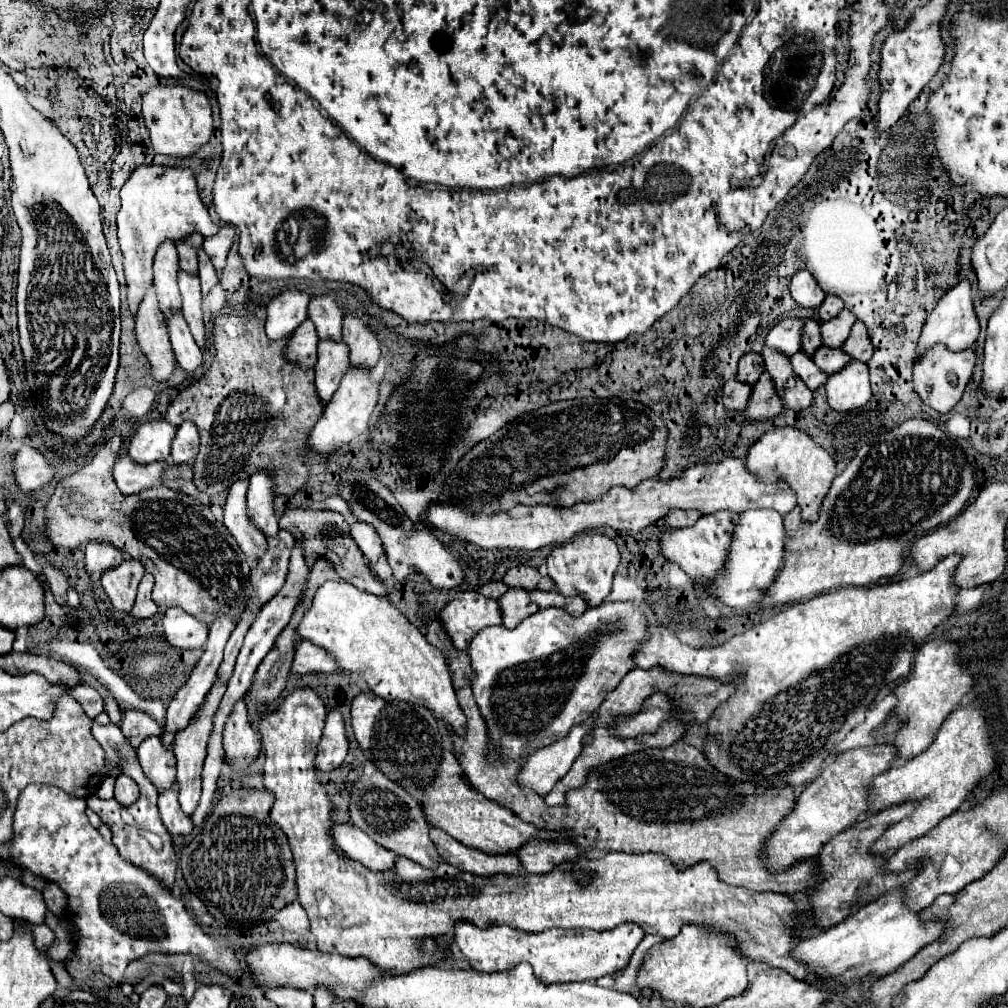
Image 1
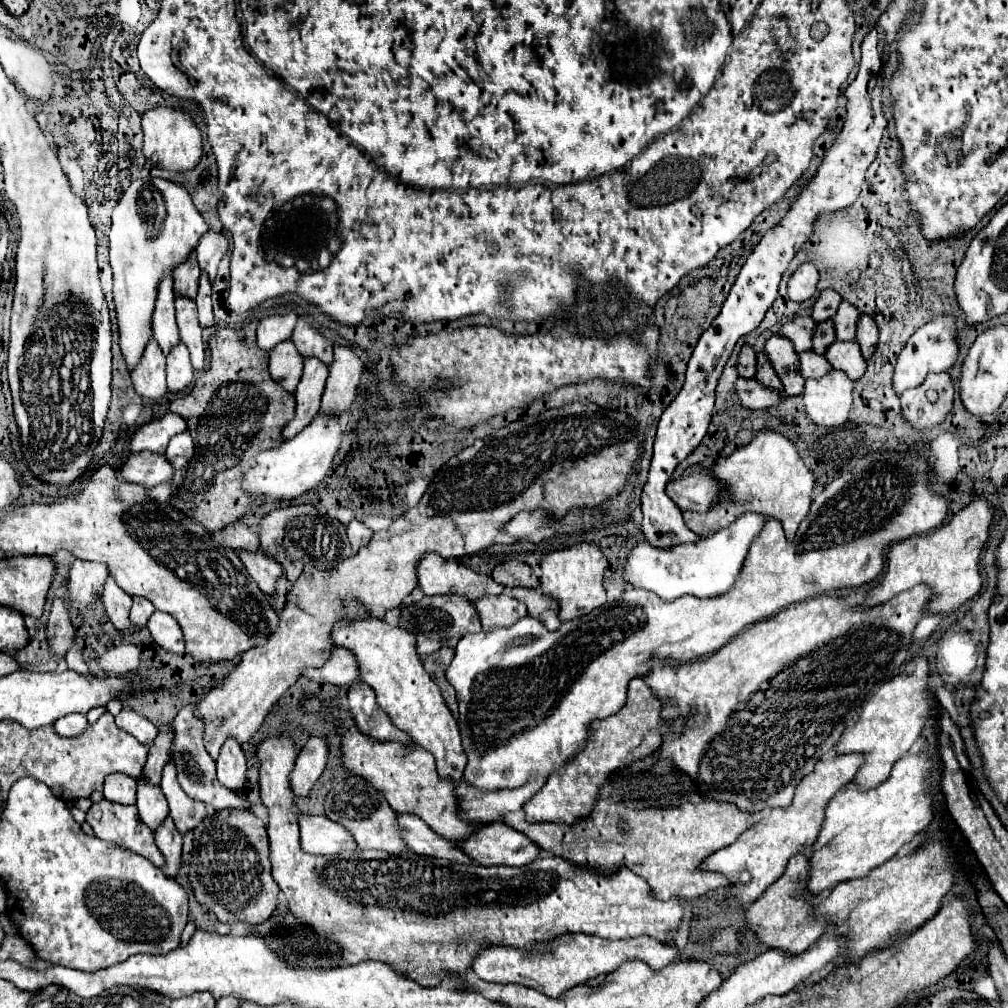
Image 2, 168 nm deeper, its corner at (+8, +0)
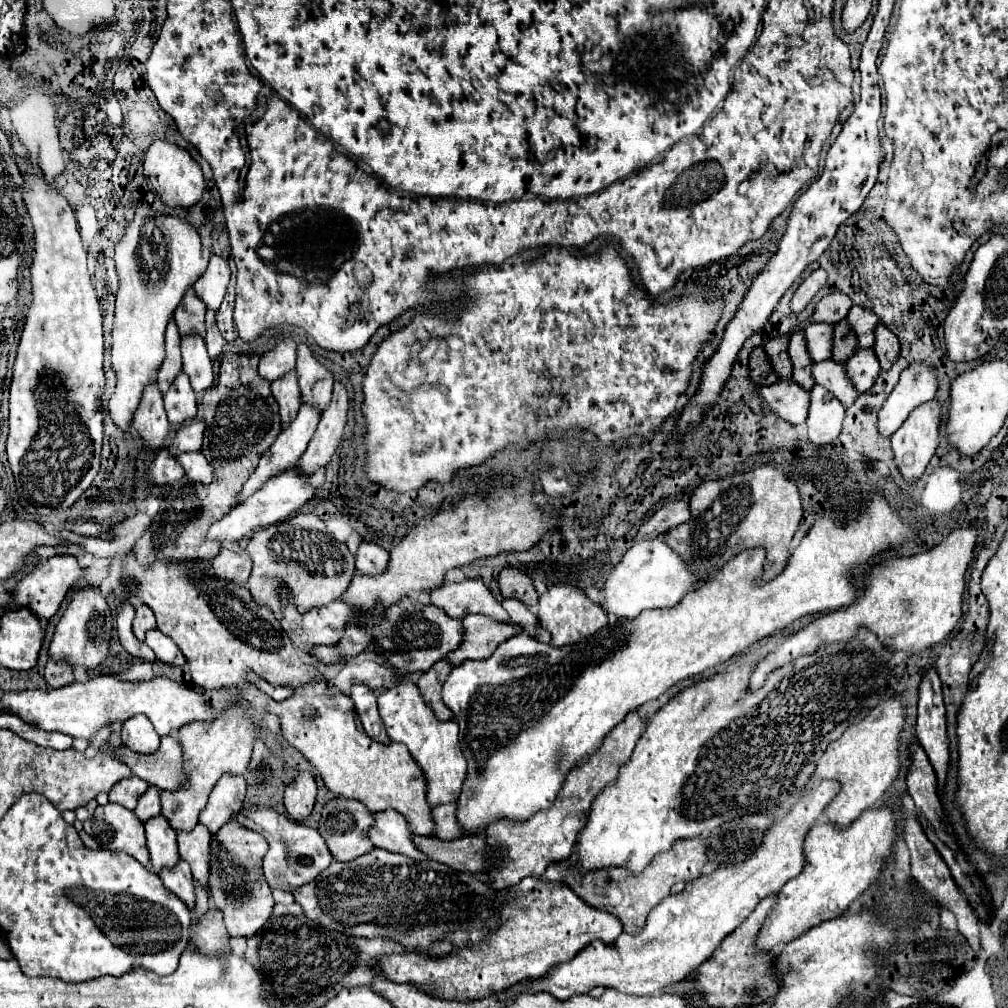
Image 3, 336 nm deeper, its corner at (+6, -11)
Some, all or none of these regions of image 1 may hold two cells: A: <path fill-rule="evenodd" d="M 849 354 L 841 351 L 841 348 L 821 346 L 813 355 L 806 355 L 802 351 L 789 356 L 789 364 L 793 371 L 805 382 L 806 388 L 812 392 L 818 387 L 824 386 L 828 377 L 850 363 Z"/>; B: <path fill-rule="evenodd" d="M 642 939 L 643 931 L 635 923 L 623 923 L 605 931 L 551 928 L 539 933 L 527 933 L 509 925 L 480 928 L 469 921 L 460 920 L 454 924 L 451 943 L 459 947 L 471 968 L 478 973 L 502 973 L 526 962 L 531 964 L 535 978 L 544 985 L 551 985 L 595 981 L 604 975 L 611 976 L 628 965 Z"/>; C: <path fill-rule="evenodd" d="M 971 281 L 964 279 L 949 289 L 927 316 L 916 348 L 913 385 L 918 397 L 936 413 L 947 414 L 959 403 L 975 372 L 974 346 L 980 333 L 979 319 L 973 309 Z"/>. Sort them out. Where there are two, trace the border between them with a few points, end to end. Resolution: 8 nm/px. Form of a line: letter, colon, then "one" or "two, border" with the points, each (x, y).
A: two, border (810, 356), (818, 367), (827, 378)
B: one
C: two, border (973, 346), (959, 351), (951, 351), (940, 343), (936, 343), (916, 358)

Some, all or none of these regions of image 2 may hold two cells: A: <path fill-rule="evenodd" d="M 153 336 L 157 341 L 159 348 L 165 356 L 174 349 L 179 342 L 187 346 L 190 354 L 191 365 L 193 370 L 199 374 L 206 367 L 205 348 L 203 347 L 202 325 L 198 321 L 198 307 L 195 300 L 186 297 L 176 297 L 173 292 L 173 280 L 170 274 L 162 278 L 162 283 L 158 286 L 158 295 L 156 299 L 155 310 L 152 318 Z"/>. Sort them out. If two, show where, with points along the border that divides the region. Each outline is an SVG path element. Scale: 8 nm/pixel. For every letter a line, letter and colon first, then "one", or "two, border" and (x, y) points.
A: two, border (176, 297), (174, 299), (175, 321), (180, 341)

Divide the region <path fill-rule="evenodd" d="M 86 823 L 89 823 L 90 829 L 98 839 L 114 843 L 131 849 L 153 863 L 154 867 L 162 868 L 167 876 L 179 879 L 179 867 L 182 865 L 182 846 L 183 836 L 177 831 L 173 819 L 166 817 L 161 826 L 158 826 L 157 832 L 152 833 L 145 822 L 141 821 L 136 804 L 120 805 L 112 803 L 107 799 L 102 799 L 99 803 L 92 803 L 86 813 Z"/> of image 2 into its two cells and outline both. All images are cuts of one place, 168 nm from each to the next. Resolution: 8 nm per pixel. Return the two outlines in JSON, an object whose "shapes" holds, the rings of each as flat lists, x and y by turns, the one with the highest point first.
{"shapes":[[[104,798,99,803,92,803,86,813,86,823,89,823,90,829,98,839,131,849,131,851,148,859,154,867,164,868,163,854,155,845,152,829,149,829,145,822,141,821,136,804,120,805,120,803,112,803]],[[166,817,154,834,155,845,165,859,164,872,171,878,179,879,179,867,182,865,183,836,177,831,173,819]]]}

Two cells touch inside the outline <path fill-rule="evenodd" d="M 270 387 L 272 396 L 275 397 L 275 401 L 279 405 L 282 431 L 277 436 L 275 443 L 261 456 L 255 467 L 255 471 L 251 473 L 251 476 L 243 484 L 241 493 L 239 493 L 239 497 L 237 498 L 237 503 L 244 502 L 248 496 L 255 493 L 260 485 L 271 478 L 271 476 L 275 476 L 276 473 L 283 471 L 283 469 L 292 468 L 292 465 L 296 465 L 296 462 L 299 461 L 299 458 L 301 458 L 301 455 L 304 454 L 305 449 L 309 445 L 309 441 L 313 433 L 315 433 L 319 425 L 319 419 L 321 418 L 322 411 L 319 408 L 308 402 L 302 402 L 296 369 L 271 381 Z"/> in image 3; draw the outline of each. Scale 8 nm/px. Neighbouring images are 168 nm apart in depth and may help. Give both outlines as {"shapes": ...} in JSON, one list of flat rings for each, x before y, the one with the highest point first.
{"shapes":[[[296,369,271,381,270,387,272,396,275,397,275,401,279,405,282,428,285,428,297,417,297,411,302,403]],[[308,402,301,403,299,411,297,411,297,417,291,421,291,424,282,428,275,443,270,446,269,450,267,450,267,452,265,452,265,454,263,454,259,459,255,471,251,473,251,476,249,476,248,480,243,484,241,493,239,493,239,497,237,498,237,503,244,502,248,496,255,493,260,485,262,485,267,479,271,478,271,476,275,476,276,473,283,471,283,469,292,468,292,465,296,465,296,462,298,462,301,455,304,454,313,433,315,433,315,430,319,425,321,414,322,411,320,411,320,409,315,405,311,405]]]}

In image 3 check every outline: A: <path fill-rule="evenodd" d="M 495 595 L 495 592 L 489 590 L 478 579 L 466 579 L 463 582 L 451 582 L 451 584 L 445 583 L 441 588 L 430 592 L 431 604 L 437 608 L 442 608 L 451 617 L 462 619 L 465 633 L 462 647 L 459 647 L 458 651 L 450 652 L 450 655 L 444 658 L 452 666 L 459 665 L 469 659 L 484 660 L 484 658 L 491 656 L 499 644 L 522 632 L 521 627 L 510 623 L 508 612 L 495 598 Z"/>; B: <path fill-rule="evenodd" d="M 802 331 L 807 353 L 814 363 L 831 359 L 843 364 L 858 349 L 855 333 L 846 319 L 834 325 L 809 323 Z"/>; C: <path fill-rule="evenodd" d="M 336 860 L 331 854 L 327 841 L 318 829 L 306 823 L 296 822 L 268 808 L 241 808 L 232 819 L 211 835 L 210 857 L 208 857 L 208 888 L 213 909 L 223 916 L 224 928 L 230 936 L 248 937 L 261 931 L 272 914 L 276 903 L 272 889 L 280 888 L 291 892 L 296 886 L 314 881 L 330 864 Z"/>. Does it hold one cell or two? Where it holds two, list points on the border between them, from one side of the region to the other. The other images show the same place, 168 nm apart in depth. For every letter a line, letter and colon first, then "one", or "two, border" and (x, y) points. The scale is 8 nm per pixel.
A: two, border (461, 618), (471, 613), (483, 613), (495, 620), (507, 621), (509, 623)
B: two, border (833, 325), (831, 329), (830, 358)
C: two, border (231, 819), (256, 831), (266, 841), (268, 847), (262, 860), (262, 872), (271, 889)

